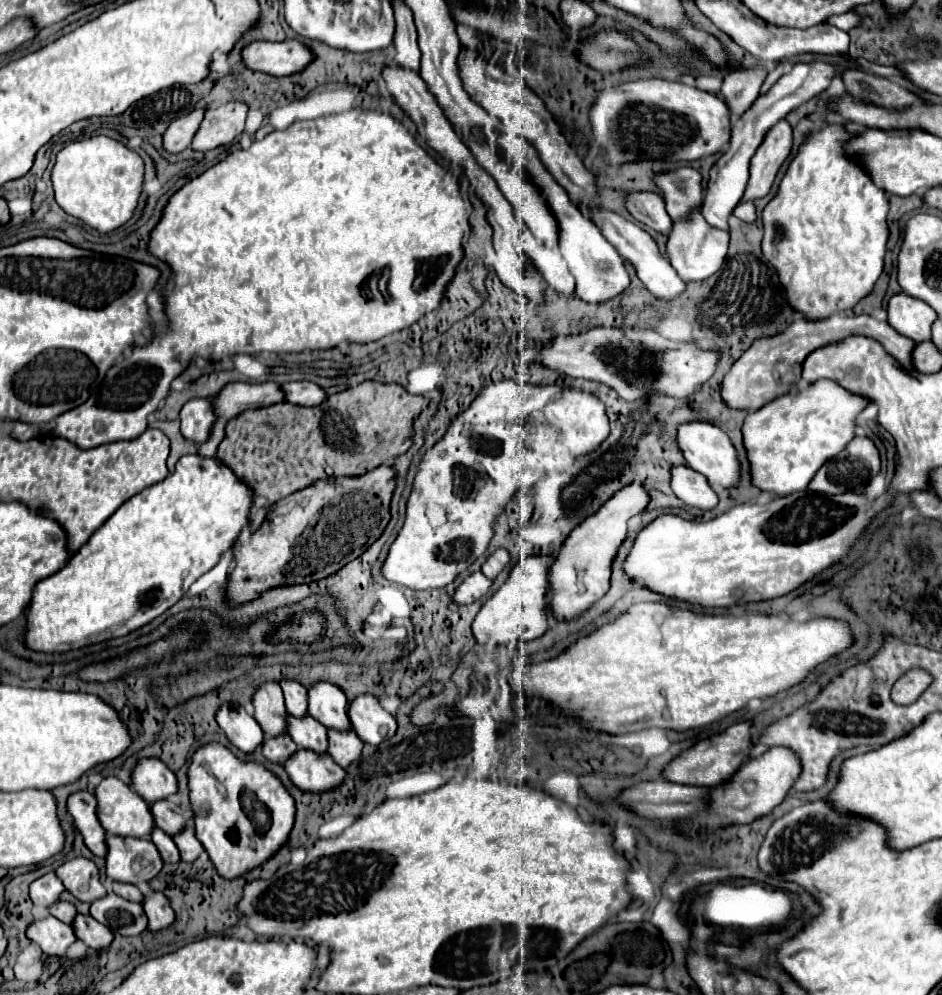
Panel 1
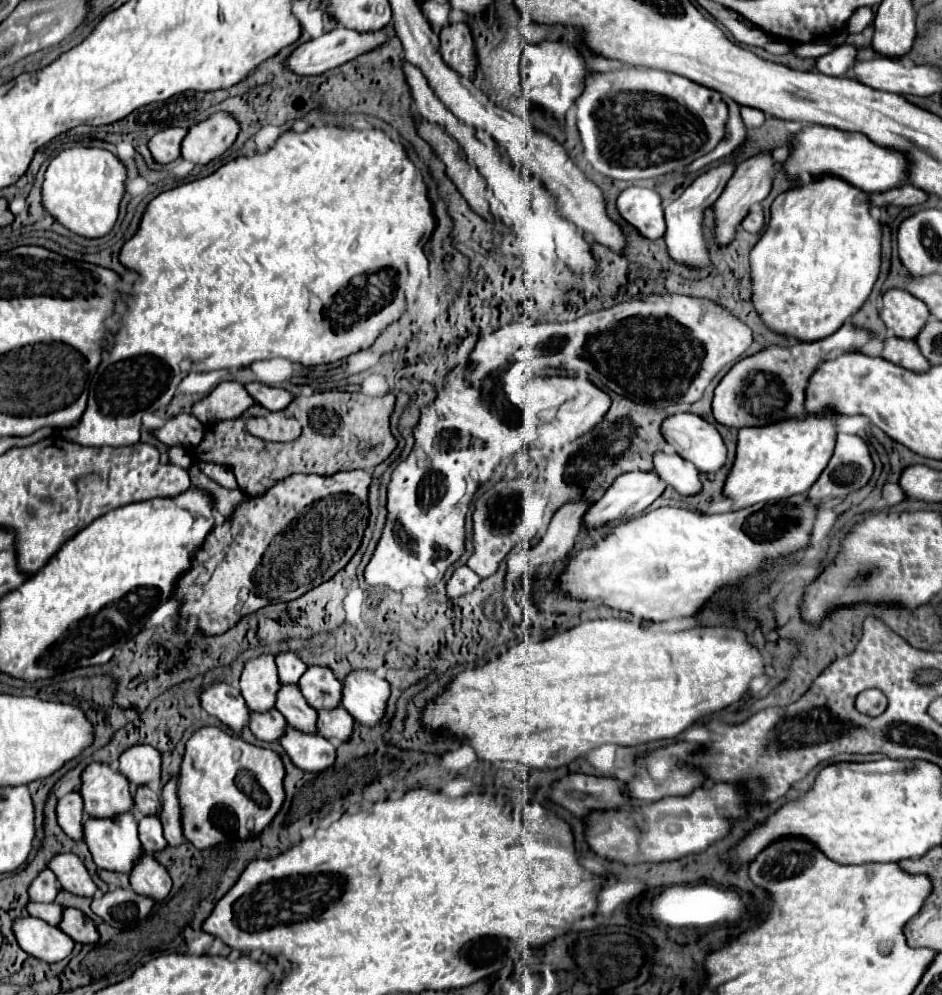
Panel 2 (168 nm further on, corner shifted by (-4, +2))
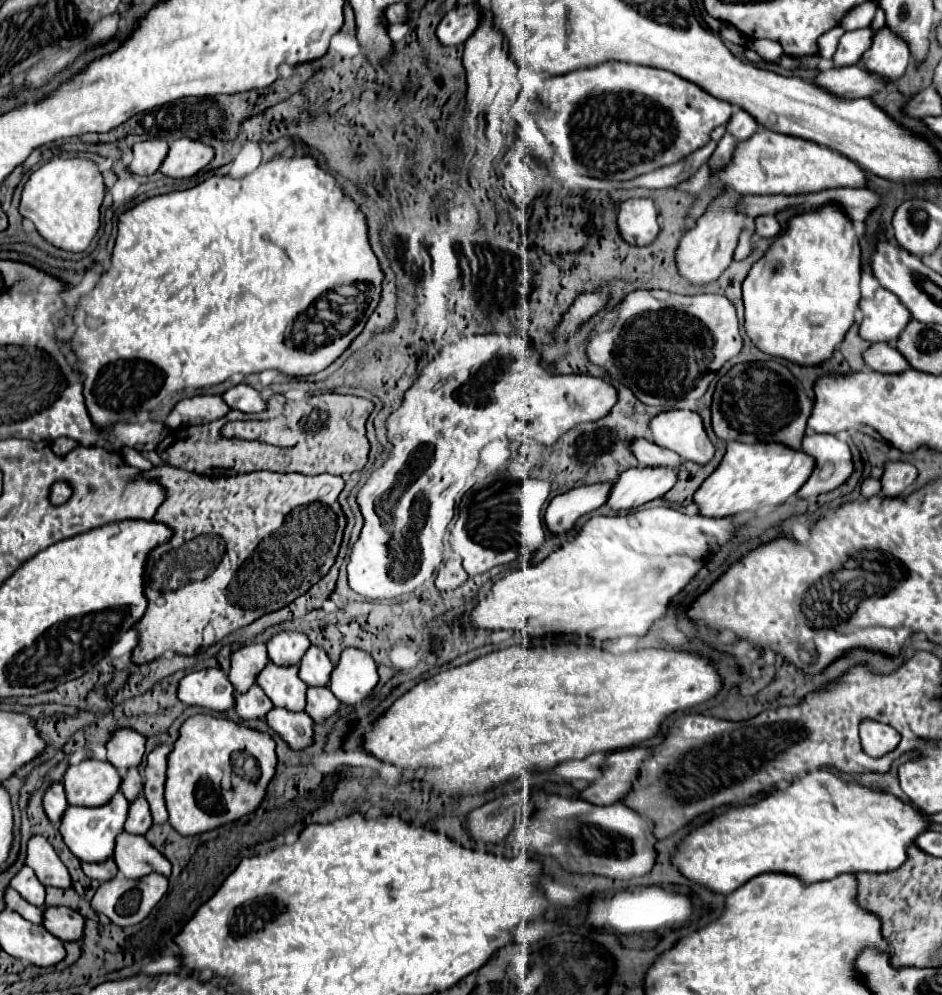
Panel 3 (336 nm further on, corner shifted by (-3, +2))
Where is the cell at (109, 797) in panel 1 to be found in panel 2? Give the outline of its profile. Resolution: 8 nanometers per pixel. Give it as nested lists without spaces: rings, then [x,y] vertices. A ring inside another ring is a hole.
[[[92,762],[84,768],[80,778],[84,814],[92,818],[112,818],[134,806],[128,778],[108,764]]]

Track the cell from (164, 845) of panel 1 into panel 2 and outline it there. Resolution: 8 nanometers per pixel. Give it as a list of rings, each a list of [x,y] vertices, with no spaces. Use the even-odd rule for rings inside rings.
[[[144,816],[138,822],[138,838],[140,838],[140,844],[142,844],[144,852],[164,850],[166,840],[162,836],[162,828],[160,828],[158,816]]]

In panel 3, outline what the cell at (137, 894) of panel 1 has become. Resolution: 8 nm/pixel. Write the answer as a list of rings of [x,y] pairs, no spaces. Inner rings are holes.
[[[107,860],[103,864],[87,864],[87,862],[83,862],[83,872],[89,878],[97,880],[97,882],[107,882],[107,880],[117,876],[117,864],[113,860]]]

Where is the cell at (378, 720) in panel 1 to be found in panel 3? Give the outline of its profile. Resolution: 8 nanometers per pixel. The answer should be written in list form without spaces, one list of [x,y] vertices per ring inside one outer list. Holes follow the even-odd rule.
[[[347,648],[331,672],[329,688],[347,706],[357,706],[371,696],[379,682],[375,660],[357,648]]]

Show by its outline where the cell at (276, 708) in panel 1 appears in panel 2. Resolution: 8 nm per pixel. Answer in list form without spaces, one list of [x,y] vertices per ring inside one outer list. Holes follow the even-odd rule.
[[[262,654],[258,658],[248,660],[244,664],[238,684],[250,710],[266,712],[268,708],[274,708],[276,692],[280,688],[274,656]]]

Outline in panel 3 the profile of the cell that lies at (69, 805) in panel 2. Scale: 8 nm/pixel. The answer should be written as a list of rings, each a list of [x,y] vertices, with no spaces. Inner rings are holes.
[[[53,784],[47,788],[45,792],[45,798],[43,798],[43,808],[45,808],[45,814],[49,816],[49,820],[57,826],[59,820],[63,818],[63,812],[67,810],[67,796],[65,796],[65,790],[63,790],[63,784]]]

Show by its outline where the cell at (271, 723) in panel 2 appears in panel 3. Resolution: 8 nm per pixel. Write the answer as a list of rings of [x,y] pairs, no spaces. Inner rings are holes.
[[[253,686],[251,692],[237,694],[235,698],[235,712],[243,720],[263,720],[271,708],[271,700],[259,686]]]

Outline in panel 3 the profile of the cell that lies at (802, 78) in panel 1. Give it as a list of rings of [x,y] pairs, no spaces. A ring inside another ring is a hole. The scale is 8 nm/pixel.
[[[863,28],[863,30],[851,30],[845,32],[839,48],[833,56],[833,66],[851,66],[851,64],[859,64],[863,52],[871,46],[871,36],[873,30],[871,28]]]

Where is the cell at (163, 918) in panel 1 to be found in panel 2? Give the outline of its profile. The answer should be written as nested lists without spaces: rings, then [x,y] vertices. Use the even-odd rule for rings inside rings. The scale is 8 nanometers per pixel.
[[[142,852],[140,860],[136,860],[130,870],[130,888],[138,894],[162,900],[164,896],[168,896],[172,880],[168,876],[168,870],[160,862]]]

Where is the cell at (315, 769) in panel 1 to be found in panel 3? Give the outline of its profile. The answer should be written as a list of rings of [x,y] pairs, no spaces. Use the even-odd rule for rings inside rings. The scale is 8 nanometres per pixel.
[[[273,708],[265,720],[269,728],[289,744],[291,750],[305,750],[313,744],[313,720],[305,712]]]

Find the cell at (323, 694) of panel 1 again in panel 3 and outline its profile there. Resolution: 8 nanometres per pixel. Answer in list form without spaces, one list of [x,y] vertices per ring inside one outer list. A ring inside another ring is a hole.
[[[311,646],[301,664],[299,664],[299,678],[307,684],[307,686],[317,686],[317,688],[323,688],[323,686],[329,686],[329,676],[331,676],[331,670],[333,670],[333,664],[331,660],[327,658],[327,654],[317,648],[317,646]]]

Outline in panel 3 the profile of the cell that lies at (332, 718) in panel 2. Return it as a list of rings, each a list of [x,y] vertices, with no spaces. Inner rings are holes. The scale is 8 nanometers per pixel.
[[[309,688],[307,690],[307,706],[305,712],[313,718],[315,724],[325,722],[339,710],[341,702],[333,696],[329,688]]]

